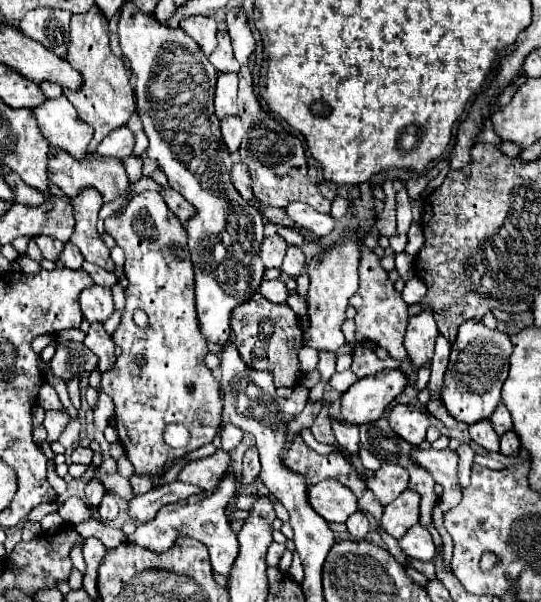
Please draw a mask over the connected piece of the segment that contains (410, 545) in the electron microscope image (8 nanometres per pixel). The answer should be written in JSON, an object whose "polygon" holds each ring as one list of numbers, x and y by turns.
{"polygon":[[420,524,410,528,410,532,406,532,406,536,400,540,400,548,410,558,422,560,422,562,432,560,434,554,436,554,436,546,434,546,434,540,432,540,430,532,426,528,422,528]]}

